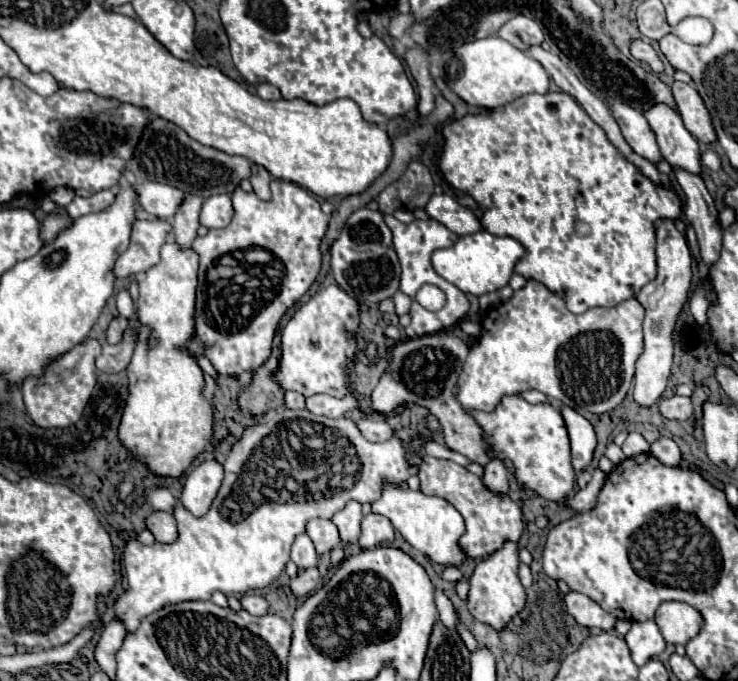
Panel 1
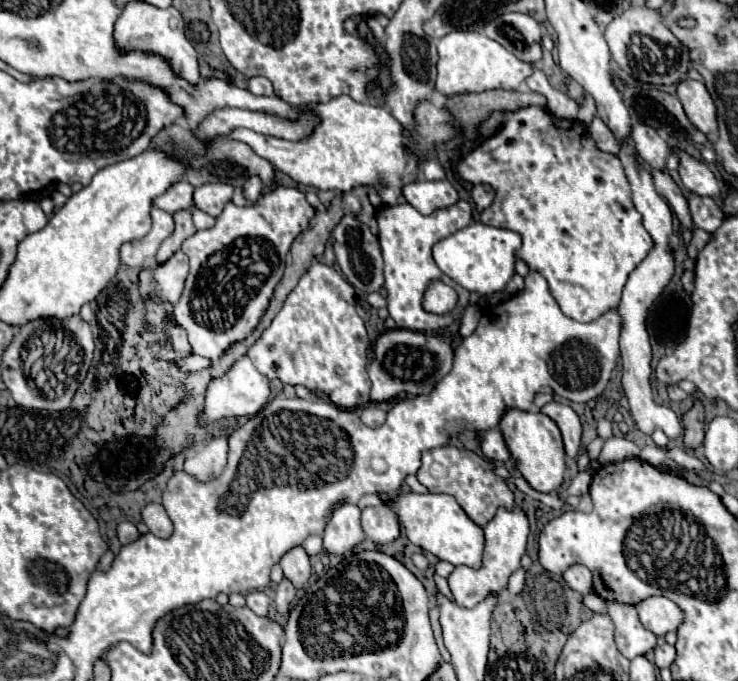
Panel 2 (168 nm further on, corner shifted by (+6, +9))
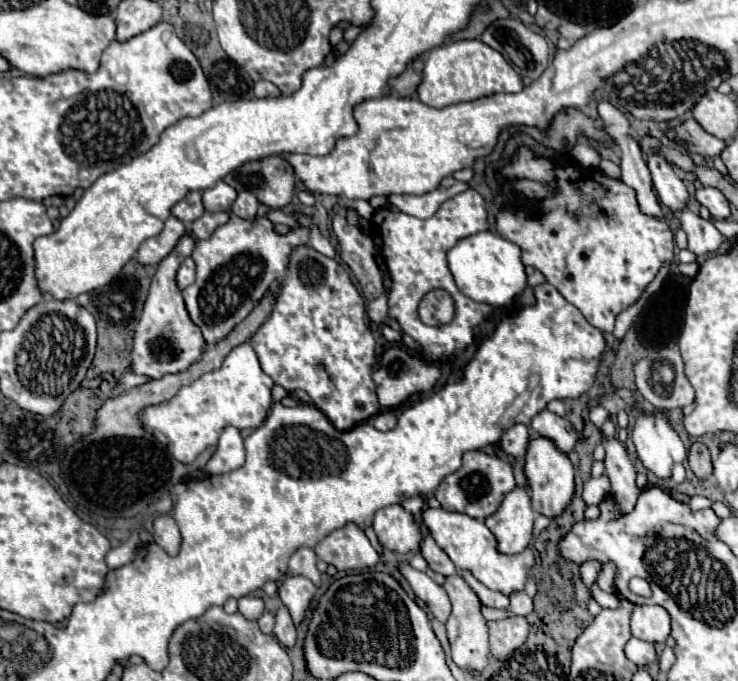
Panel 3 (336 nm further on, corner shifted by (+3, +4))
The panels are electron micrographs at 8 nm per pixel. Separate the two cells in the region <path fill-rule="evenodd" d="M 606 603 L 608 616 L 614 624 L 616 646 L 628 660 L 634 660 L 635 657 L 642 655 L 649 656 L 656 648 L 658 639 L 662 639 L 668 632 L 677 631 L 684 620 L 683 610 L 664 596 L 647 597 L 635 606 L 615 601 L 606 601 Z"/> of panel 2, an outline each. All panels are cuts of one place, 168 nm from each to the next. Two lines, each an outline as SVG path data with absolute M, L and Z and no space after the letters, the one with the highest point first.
M664 596L647 597L635 604L635 609L643 626L651 630L657 639L662 639L668 632L677 631L684 620L683 610Z
M615 601L606 603L608 616L614 624L614 639L619 652L628 660L653 653L658 639L651 630L643 626L635 606Z

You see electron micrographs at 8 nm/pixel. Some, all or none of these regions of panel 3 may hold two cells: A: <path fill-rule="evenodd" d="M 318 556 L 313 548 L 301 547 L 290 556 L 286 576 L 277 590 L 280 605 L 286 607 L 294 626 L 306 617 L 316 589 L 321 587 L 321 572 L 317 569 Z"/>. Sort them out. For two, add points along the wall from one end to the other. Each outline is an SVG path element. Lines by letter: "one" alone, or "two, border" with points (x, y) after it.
A: two, border (286, 576), (305, 576), (316, 588)

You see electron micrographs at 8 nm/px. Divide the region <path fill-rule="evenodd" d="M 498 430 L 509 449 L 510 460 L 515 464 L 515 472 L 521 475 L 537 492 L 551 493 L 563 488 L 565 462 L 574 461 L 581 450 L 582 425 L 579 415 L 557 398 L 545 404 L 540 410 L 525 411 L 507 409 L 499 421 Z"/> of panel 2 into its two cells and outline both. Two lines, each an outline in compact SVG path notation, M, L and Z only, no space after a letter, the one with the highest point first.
M557 398L545 404L539 411L547 414L559 426L567 460L574 461L580 455L580 447L582 446L582 425L579 415L568 405L568 402L563 402L563 400Z
M507 409L499 421L498 430L509 449L510 460L515 464L515 472L521 475L537 492L551 493L563 488L565 480L565 462L568 463L562 434L559 426L547 414L539 410L525 411Z

